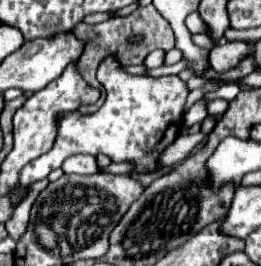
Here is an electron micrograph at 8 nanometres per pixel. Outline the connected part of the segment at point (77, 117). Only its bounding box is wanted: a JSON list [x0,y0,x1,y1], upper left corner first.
[19,57,189,187]

